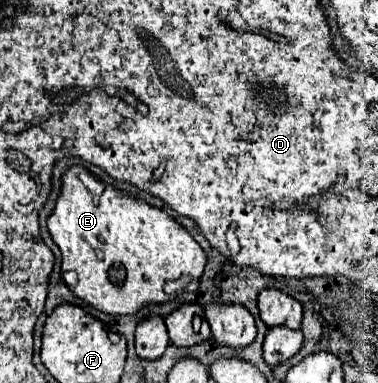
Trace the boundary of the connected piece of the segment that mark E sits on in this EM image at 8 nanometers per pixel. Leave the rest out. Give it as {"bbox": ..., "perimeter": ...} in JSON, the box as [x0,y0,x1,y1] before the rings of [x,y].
{"bbox":[49,166,205,316],"perimeter":[[[73,166],[63,174],[63,186],[53,214],[49,216],[49,232],[53,242],[59,246],[63,262],[61,270],[75,270],[79,276],[79,284],[73,288],[73,294],[79,296],[89,306],[97,308],[103,314],[111,316],[127,316],[135,314],[151,304],[165,304],[165,284],[169,280],[177,280],[181,276],[189,276],[199,282],[205,270],[205,252],[201,246],[187,234],[169,214],[159,208],[149,206],[139,198],[129,198],[127,194],[115,190],[113,186],[105,186],[103,194],[95,198],[79,180],[83,166]]]}

